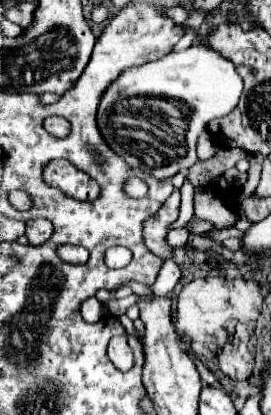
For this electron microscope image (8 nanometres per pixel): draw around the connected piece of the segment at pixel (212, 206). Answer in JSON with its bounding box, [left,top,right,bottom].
[195,190,239,228]

